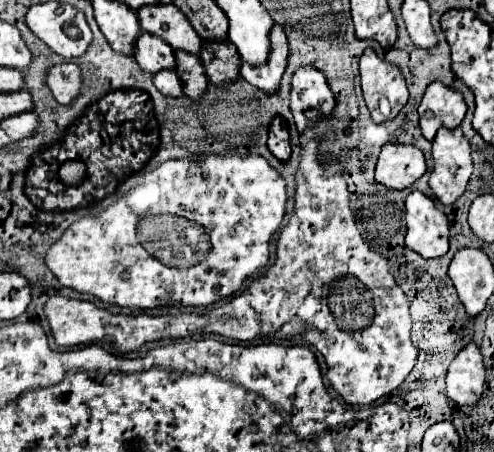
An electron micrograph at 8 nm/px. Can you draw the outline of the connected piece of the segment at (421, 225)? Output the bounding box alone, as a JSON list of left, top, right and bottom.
[406,190,450,258]

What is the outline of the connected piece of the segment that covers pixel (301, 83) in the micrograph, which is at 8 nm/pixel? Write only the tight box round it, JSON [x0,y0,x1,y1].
[290,66,334,132]

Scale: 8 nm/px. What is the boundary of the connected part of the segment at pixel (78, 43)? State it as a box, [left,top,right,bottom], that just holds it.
[26,2,92,58]

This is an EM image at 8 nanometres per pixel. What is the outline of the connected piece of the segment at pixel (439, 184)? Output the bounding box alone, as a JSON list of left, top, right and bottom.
[430,128,472,206]

